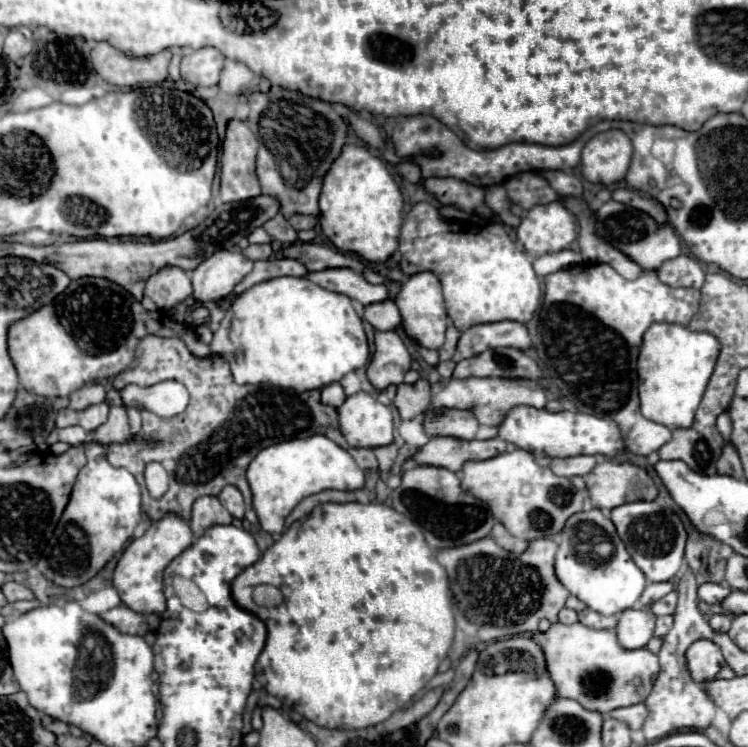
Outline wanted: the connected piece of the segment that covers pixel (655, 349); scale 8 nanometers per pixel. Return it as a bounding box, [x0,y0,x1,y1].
[638,323,720,429]

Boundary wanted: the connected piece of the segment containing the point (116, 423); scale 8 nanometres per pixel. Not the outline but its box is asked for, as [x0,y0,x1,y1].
[92,405,134,445]

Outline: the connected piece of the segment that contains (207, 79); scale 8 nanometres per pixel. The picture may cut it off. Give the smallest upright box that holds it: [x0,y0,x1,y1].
[180,47,224,87]

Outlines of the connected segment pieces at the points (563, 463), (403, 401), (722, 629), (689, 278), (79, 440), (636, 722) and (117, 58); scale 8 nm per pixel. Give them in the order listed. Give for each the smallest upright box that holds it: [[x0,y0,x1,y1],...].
[[550,455,596,479],[394,379,432,419],[710,613,732,633],[658,255,704,289],[48,425,90,445],[610,703,648,731],[92,41,170,87]]

